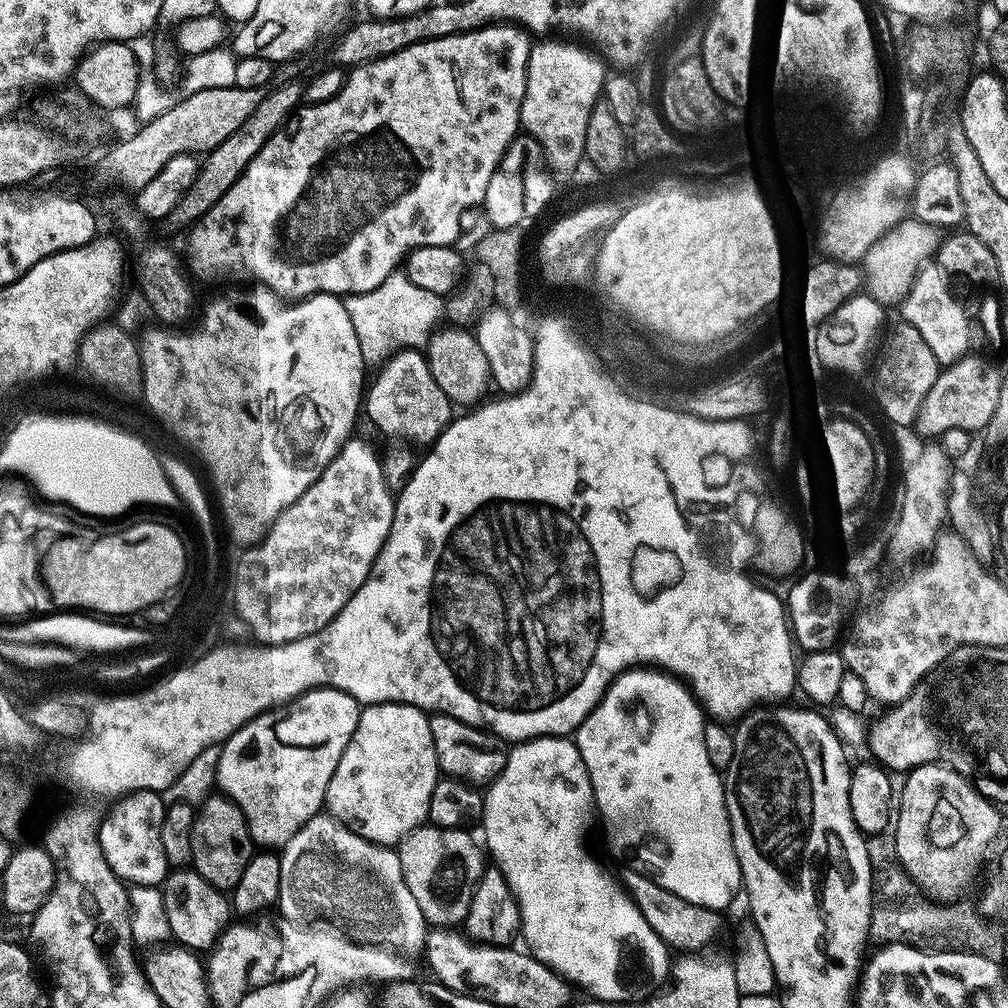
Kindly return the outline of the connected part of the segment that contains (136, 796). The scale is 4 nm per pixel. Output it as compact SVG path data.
M131 792L129 796L121 796L103 817L98 829L100 847L104 850L106 862L110 862L110 870L120 882L129 885L147 884L163 885L170 871L166 858L166 850L162 850L162 822L164 821L164 797L158 792Z

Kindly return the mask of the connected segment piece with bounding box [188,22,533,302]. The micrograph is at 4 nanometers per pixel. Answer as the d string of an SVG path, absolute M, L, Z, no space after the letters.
M493 22L472 32L459 32L453 36L418 42L414 46L406 46L406 50L398 50L398 54L390 54L388 58L378 58L351 69L344 77L342 90L338 90L334 98L297 107L289 116L288 123L268 139L262 150L258 150L238 182L234 182L234 186L230 186L230 190L226 190L226 194L214 202L205 216L191 225L188 260L193 270L200 276L212 276L215 272L249 272L253 281L265 284L289 302L323 292L343 298L382 286L382 282L386 282L386 278L401 267L402 261L414 248L455 245L455 240L460 236L460 219L464 211L475 204L476 207L483 205L490 178L504 157L504 151L512 146L521 131L520 107L526 90L528 51L532 46L533 41L525 29L512 22Z

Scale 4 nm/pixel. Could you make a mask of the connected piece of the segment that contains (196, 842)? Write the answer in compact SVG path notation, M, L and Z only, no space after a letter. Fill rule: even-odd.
M207 796L196 808L196 817L190 830L190 850L191 867L199 876L206 878L210 886L221 890L238 886L238 878L242 878L242 873L254 855L254 845L242 810L228 796Z

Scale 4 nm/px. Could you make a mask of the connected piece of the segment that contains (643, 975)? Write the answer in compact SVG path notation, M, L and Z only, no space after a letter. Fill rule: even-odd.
M538 736L535 740L525 740L523 742L517 743L515 746L509 747L507 749L508 757L506 758L506 766L503 770L497 774L495 780L491 781L487 785L486 791L484 792L484 815L482 817L482 825L484 824L484 840L483 843L486 845L487 855L490 857L491 863L495 867L500 869L500 872L508 879L508 885L510 886L512 893L514 894L516 901L520 906L520 932L522 933L522 940L524 940L528 945L526 945L527 951L531 955L535 956L536 959L541 960L547 968L553 968L556 972L559 972L565 980L568 981L569 985L575 986L577 989L585 988L587 995L594 1000L605 1000L606 1002L614 1002L618 1006L626 1006L632 1000L642 1000L645 999L657 991L669 979L670 976L670 959L668 960L668 954L670 954L670 948L667 944L660 940L658 934L650 928L648 922L638 910L638 906L633 900L624 892L621 885L610 876L604 873L604 868L595 860L594 857L588 853L588 831L591 830L592 824L594 828L594 801L592 798L592 787L590 786L590 774L586 774L586 762L582 762L582 754L578 750L575 739L565 738L563 736Z

